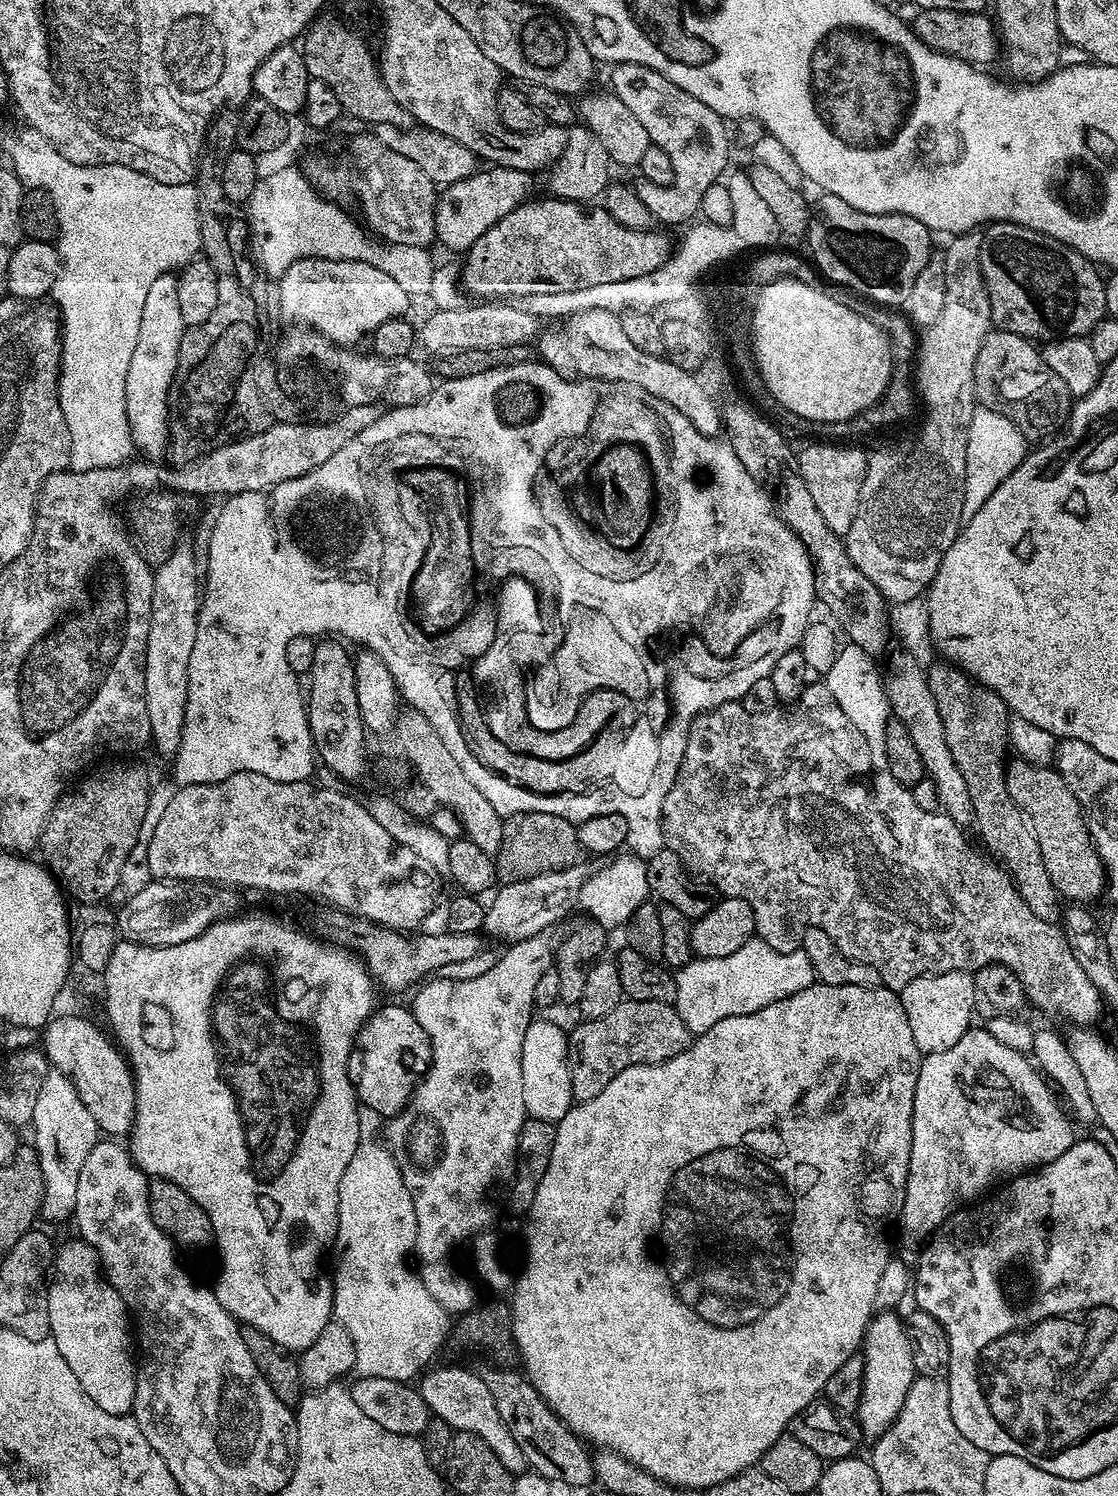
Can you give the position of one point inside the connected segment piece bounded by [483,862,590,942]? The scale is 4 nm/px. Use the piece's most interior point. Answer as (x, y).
(520, 910)

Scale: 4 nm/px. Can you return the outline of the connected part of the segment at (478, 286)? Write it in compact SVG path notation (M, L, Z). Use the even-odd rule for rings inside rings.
M535 198L529 199L527 202L518 205L514 210L510 210L510 214L506 214L506 218L502 218L494 226L490 226L490 230L486 230L486 234L482 234L482 238L478 238L478 242L474 242L474 246L469 248L466 255L463 257L464 266L462 265L462 288L463 291L469 292L469 297L472 298L515 298L518 295L526 294L554 294L555 291L570 291L570 290L582 290L583 287L595 286L599 283L610 283L610 282L622 282L624 279L632 279L635 276L642 276L647 272L654 271L655 268L662 266L669 258L670 253L673 251L674 244L668 241L668 236L664 232L658 232L659 230L651 231L640 231L638 229L628 229L626 226L615 220L607 212L603 206L597 206L597 208L588 208L592 206L585 206L583 203L577 202L575 200L562 200L559 198L547 198L548 200L535 200Z

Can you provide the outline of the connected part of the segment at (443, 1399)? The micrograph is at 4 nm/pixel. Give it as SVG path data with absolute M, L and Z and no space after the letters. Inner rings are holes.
M429 1367L419 1377L420 1382L418 1380L419 1392L428 1409L431 1409L431 1415L444 1420L455 1431L472 1432L482 1438L482 1442L486 1442L486 1446L490 1446L490 1450L498 1454L498 1462L502 1462L508 1472L519 1474L520 1471L525 1471L528 1460L519 1449L518 1442L514 1442L511 1437L510 1430L506 1430L506 1422L502 1422L498 1415L498 1406L494 1406L494 1397L490 1390L486 1390L483 1375L479 1371L471 1372L468 1368L436 1367Z

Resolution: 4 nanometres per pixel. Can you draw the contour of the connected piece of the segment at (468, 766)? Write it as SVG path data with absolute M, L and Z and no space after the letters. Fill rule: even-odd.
M437 707L428 718L428 721L434 730L438 730L438 738L442 738L446 750L450 750L450 758L454 758L454 762L458 762L458 766L462 766L462 771L466 773L466 779L474 782L474 786L478 786L482 798L486 798L486 802L490 802L490 806L494 806L498 810L501 818L524 812L558 814L578 826L582 822L586 822L586 818L594 818L595 816L601 816L603 813L617 811L613 805L605 804L605 799L599 791L577 790L561 792L559 795L540 795L531 792L530 789L523 788L522 785L513 784L506 777L492 772L472 753L472 744L466 735L465 729L461 727L456 708L447 712L444 708Z

